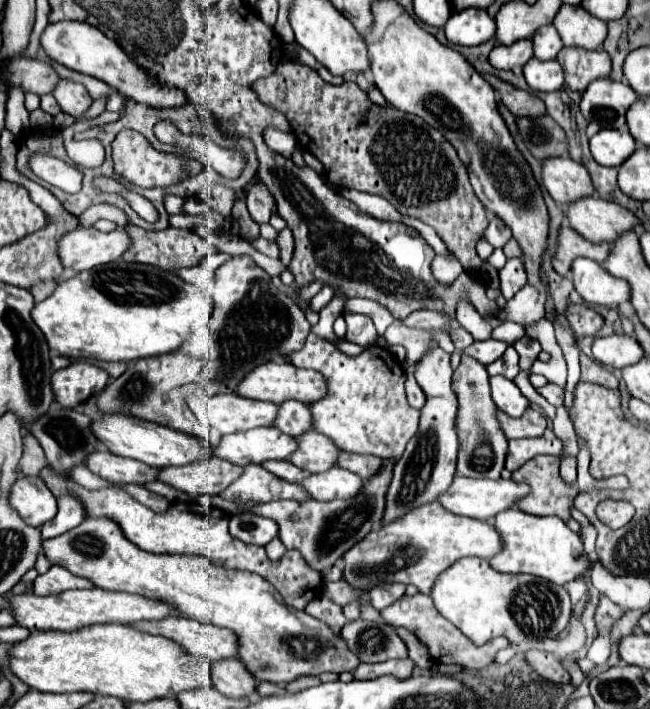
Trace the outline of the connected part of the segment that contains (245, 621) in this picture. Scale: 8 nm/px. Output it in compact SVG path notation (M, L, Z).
M87 518L77 528L57 538L43 540L43 554L51 564L59 564L77 576L87 576L95 586L103 590L129 592L129 594L139 594L151 600L161 600L161 602L173 604L189 618L195 618L199 622L211 622L215 626L233 630L241 642L241 648L239 648L241 662L245 662L247 670L257 680L267 680L267 682L285 686L301 676L319 676L323 672L341 674L347 670L355 670L359 666L359 658L347 648L347 642L343 640L341 634L335 634L325 622L317 620L305 611L283 604L279 592L275 592L275 588L271 588L271 584L263 580L259 574L217 568L201 556L175 556L175 554L145 552L137 548L135 544L131 544L127 536L123 536L123 530L119 528L119 524L113 524L113 520Z

